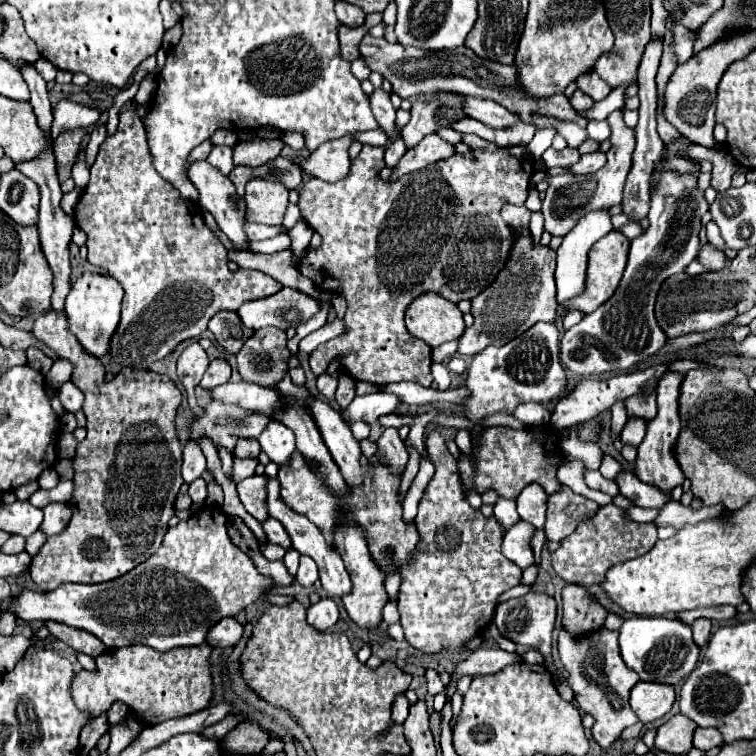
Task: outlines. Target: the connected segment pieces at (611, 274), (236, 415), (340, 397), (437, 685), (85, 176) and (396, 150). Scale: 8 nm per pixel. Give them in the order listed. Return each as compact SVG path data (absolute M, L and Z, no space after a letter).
M613 230L607 236L603 236L601 240L597 240L589 250L589 268L587 268L585 292L581 296L573 298L571 304L567 304L565 308L567 310L581 310L581 312L589 314L589 312L597 310L605 300L609 300L611 294L615 292L621 276L623 276L623 270L627 264L627 252L629 252L629 240L619 230Z
M209 402L205 406L205 416L193 420L191 438L197 440L201 434L207 434L215 444L223 444L227 450L233 450L235 438L257 438L267 422L269 418L263 414L245 412L221 402Z
M341 374L339 376L339 386L335 392L335 400L341 408L347 408L347 404L351 404L351 400L355 398L355 382L351 376Z
M427 668L425 670L425 680L427 680L427 688L429 688L429 694L439 694L445 685L439 678L439 674L437 674L437 670L433 670L433 668Z
M81 150L81 154L79 154L79 158L77 158L71 174L73 174L73 180L75 180L77 186L85 186L89 182L89 170L85 166L85 150Z
M397 138L397 140L393 140L389 146L387 146L387 150L385 150L385 164L387 166L397 166L397 162L401 160L401 156L407 152L407 146L403 144L403 140L401 138Z

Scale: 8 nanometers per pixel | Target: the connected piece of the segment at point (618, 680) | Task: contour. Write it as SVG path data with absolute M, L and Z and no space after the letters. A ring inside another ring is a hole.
M563 626L559 630L559 658L563 668L569 672L565 682L575 692L577 706L597 720L591 732L601 748L609 748L627 726L637 722L637 716L629 708L629 690L639 682L639 676L623 664L617 638L619 630L607 630L605 626L587 636L571 636Z

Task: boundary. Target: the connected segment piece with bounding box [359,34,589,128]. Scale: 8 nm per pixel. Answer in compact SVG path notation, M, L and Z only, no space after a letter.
M365 34L363 42L359 46L359 52L365 58L367 66L373 72L383 74L391 82L393 92L407 100L427 98L427 96L431 96L431 92L437 92L437 90L451 90L451 92L467 94L467 96L495 100L501 106L505 106L507 110L517 112L523 118L523 122L531 122L529 114L539 112L539 114L575 122L581 128L587 128L587 124L589 124L589 118L581 116L579 112L575 112L575 108L571 108L571 102L565 94L555 94L547 100L533 100L529 96L523 96L523 92L519 92L519 84L517 84L513 66L505 66L505 64L493 62L493 60L483 60L475 52L471 52L467 46L435 52L435 50L401 46L401 44L389 44L385 38L373 38L371 34Z

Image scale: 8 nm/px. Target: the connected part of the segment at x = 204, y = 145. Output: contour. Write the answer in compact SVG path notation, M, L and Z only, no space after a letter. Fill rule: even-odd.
M208 139L202 142L199 146L194 148L187 159L186 169L188 171L189 166L197 160L205 160L207 156L210 154L211 150L213 149L214 145Z

